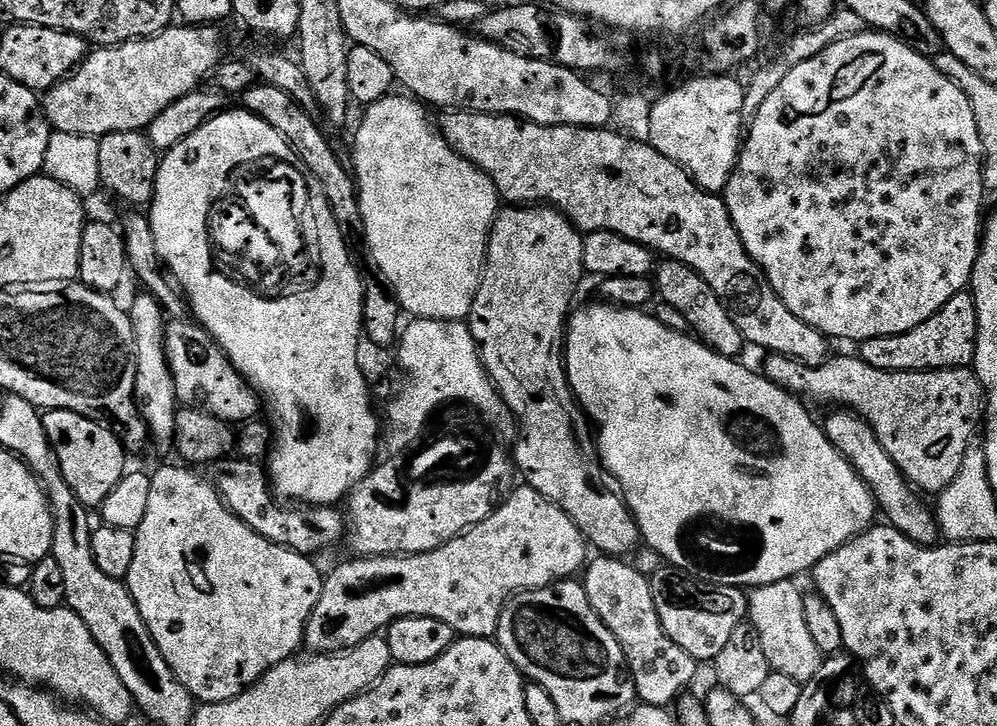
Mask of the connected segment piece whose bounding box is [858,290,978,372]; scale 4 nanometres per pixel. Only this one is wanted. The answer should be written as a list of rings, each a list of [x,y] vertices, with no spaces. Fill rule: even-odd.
[[[965,290],[950,298],[934,318],[922,322],[922,326],[914,326],[914,330],[906,330],[906,334],[894,334],[882,338],[870,338],[859,345],[858,355],[874,370],[887,372],[940,372],[944,368],[966,368],[975,361],[976,339],[978,338],[978,310],[971,291]]]

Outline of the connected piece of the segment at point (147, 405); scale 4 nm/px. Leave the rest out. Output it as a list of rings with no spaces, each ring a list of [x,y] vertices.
[[[140,294],[133,302],[132,308],[130,307],[130,315],[136,339],[136,408],[146,422],[151,443],[160,448],[171,449],[176,438],[178,401],[176,388],[172,385],[172,377],[169,375],[165,349],[162,347],[162,329],[166,324],[166,313],[153,296]]]

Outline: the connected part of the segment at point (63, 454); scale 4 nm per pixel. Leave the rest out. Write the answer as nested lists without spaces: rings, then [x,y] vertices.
[[[54,408],[45,411],[43,418],[46,434],[60,463],[62,478],[66,478],[66,486],[74,490],[78,502],[82,502],[85,508],[99,509],[110,496],[110,490],[114,490],[114,486],[118,486],[126,475],[129,457],[124,451],[124,444],[109,428],[77,412]]]

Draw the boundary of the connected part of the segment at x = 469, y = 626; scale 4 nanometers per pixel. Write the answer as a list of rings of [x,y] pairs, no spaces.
[[[513,487],[485,520],[466,529],[450,542],[438,546],[438,550],[413,556],[348,558],[345,564],[327,573],[324,576],[322,598],[318,598],[318,606],[314,606],[304,631],[307,651],[312,654],[347,652],[372,636],[383,633],[396,620],[411,616],[425,616],[446,622],[446,626],[450,626],[453,633],[461,637],[492,638],[496,635],[504,603],[511,596],[575,577],[589,559],[590,548],[583,534],[567,514],[551,504],[545,496],[538,494],[538,490],[519,487]]]

